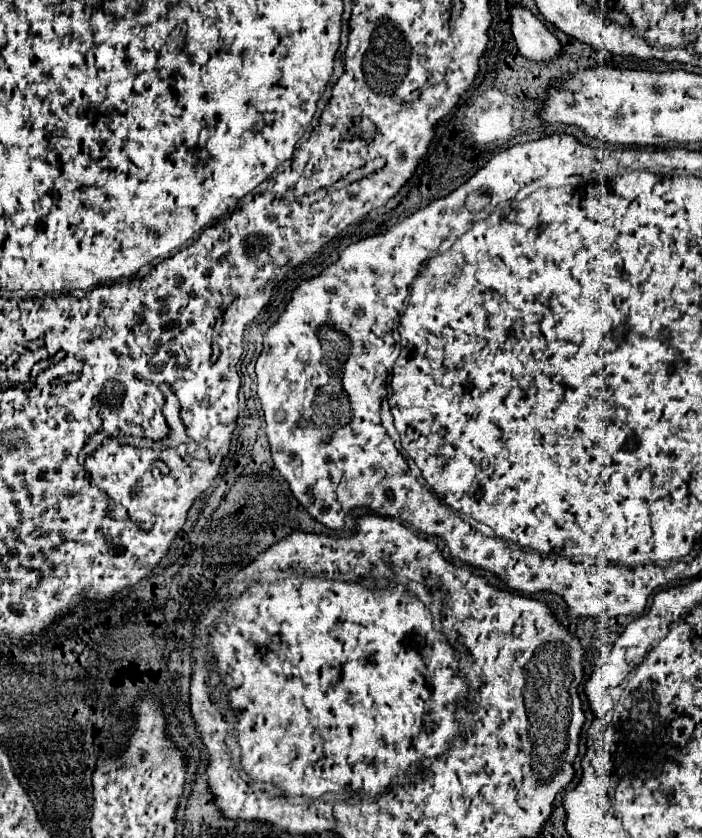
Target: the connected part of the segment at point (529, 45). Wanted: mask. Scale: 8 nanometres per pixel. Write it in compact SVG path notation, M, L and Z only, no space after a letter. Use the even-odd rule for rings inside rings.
M522 4L510 6L510 24L518 52L526 58L542 62L560 52L558 38Z

